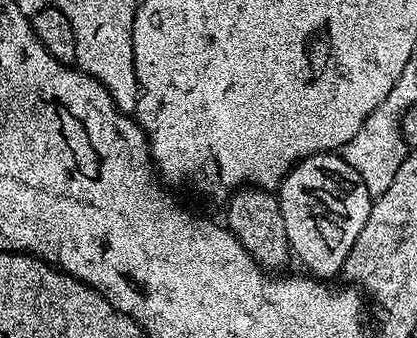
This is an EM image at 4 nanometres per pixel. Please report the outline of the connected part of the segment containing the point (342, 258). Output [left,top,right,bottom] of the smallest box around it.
[277,153,371,280]

